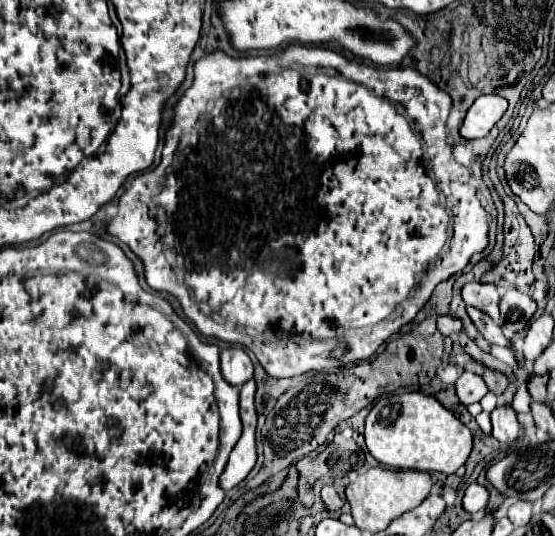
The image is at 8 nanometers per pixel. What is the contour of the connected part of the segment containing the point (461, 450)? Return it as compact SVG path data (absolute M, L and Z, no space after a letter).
M423 392L381 398L365 420L365 444L375 460L389 468L455 474L469 458L471 432L435 396Z

